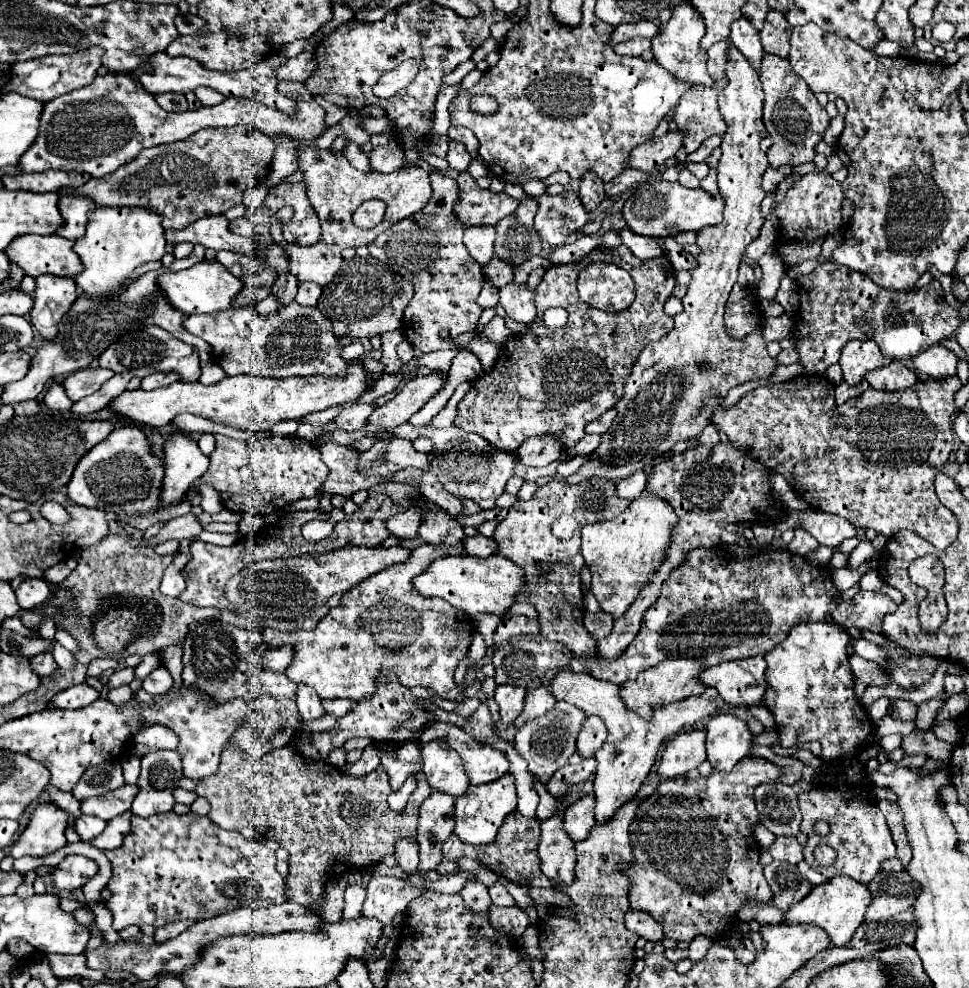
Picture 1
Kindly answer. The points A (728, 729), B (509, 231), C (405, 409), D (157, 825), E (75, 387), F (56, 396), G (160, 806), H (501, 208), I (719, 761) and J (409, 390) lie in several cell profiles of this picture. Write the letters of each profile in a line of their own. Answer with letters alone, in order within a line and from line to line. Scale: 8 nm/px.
A I
B
C J
D
E
F
G
H

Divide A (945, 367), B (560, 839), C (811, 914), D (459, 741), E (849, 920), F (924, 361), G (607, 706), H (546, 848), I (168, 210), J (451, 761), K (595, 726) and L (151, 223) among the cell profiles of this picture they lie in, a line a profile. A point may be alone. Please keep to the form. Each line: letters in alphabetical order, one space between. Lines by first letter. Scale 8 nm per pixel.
A F
B H
C E
D
G
I
J
K
L

